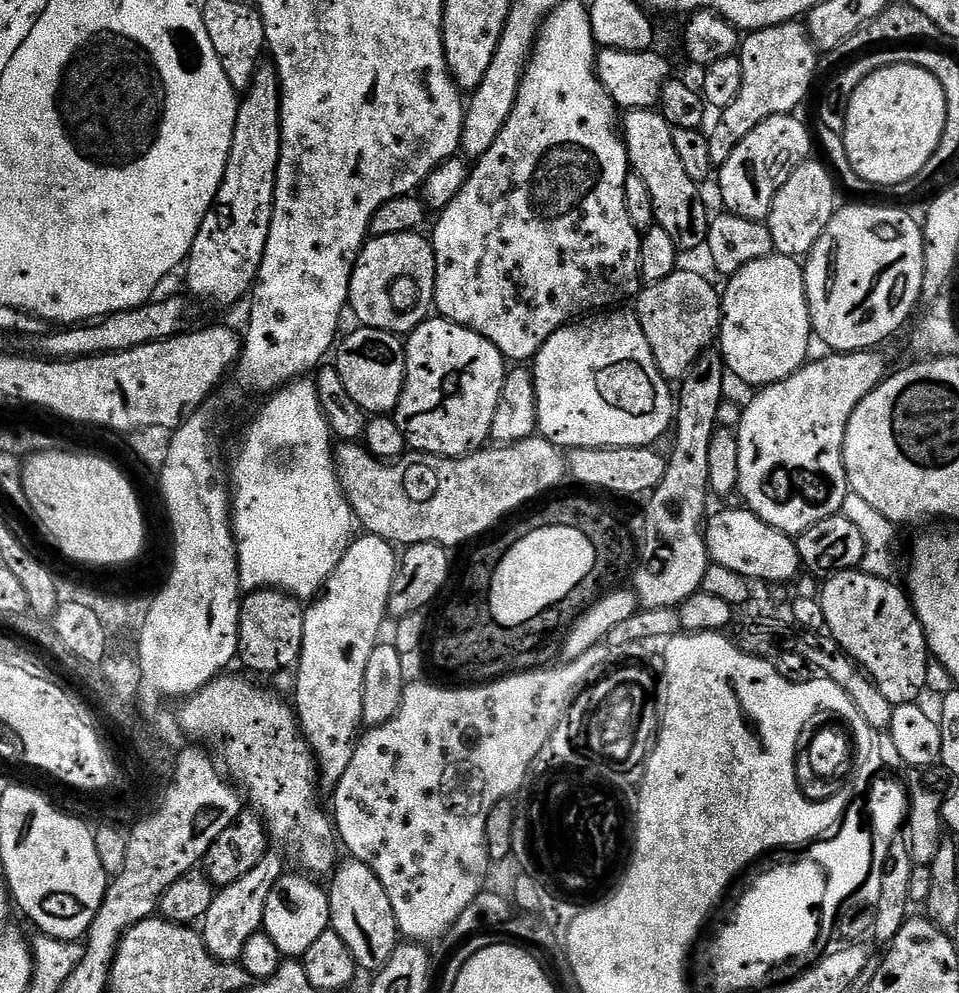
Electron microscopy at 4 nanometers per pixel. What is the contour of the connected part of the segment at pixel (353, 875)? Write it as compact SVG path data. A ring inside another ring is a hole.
M351 858L344 861L331 873L332 885L327 885L328 905L330 906L330 928L346 942L350 954L357 965L369 974L375 974L383 968L385 962L394 954L398 946L398 929L394 918L394 906L386 898L382 882L360 860Z

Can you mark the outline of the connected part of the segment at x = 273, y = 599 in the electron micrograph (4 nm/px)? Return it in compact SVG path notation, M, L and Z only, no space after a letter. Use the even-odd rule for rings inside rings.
M261 588L259 592L249 592L240 601L240 651L239 663L244 663L252 672L284 672L299 661L304 637L305 605L286 592L277 592L270 588Z

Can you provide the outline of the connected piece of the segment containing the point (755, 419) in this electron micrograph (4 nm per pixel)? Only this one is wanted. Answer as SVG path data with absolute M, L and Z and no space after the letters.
M880 350L824 355L828 356L805 363L793 376L761 387L748 408L746 404L741 411L735 433L738 442L738 496L748 503L745 504L747 511L789 538L799 536L810 526L837 515L843 509L850 491L844 469L846 426L856 407L883 382L889 371Z

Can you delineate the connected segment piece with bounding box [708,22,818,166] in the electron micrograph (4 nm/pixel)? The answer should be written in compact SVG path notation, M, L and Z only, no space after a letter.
M789 22L759 28L757 32L747 33L738 49L742 66L742 90L738 98L723 109L720 125L708 136L710 158L713 165L719 166L730 158L734 146L754 130L766 118L795 113L796 107L808 96L812 79L816 76L816 56L818 49L808 35L807 27L800 22Z

